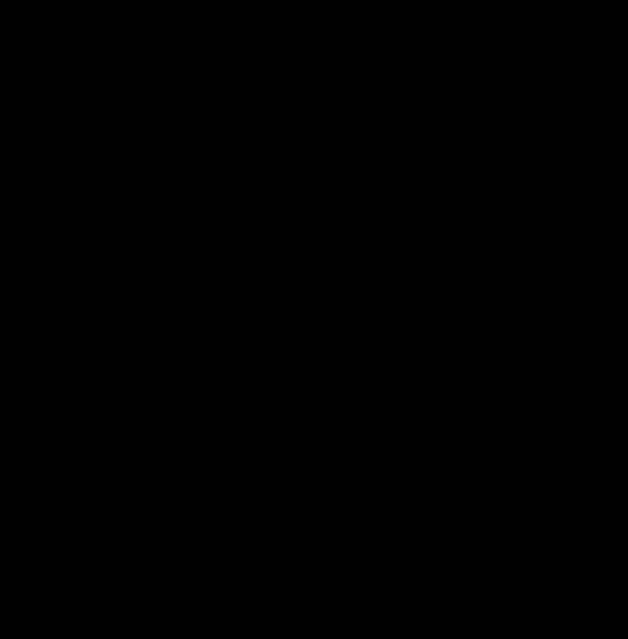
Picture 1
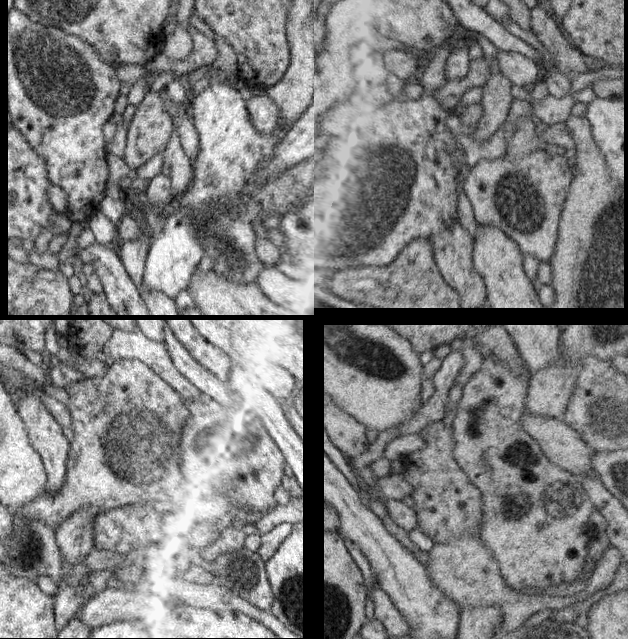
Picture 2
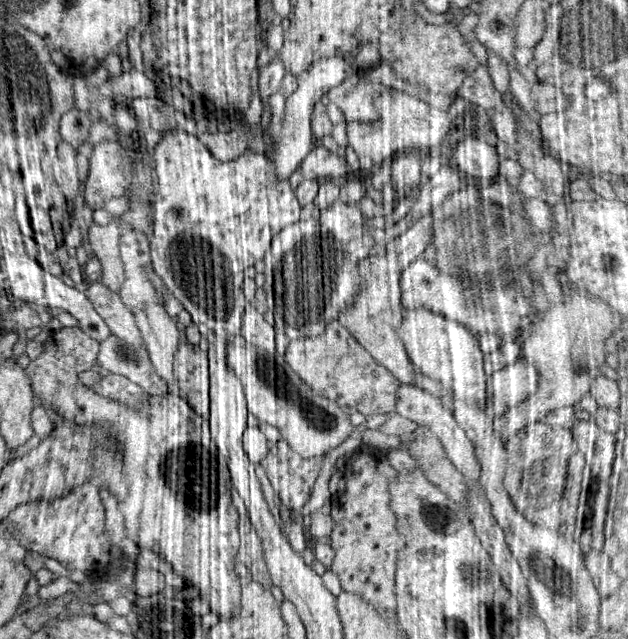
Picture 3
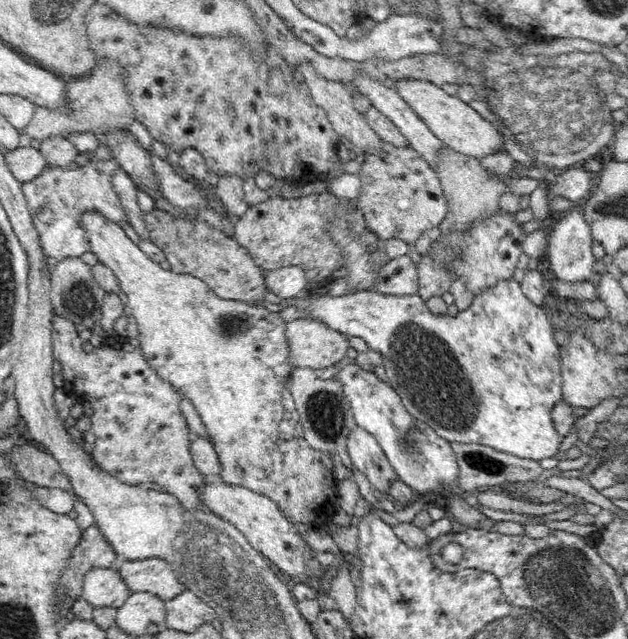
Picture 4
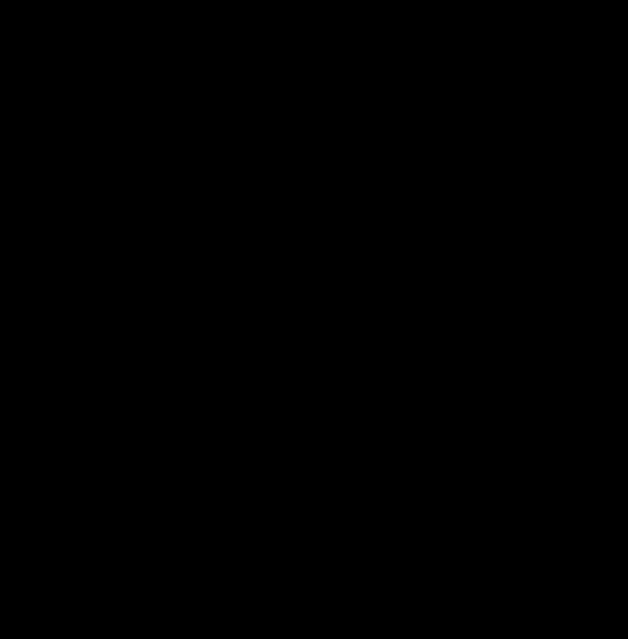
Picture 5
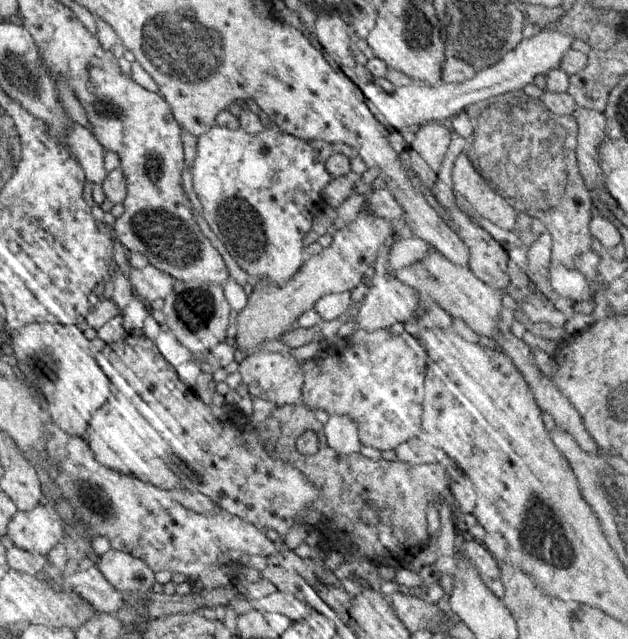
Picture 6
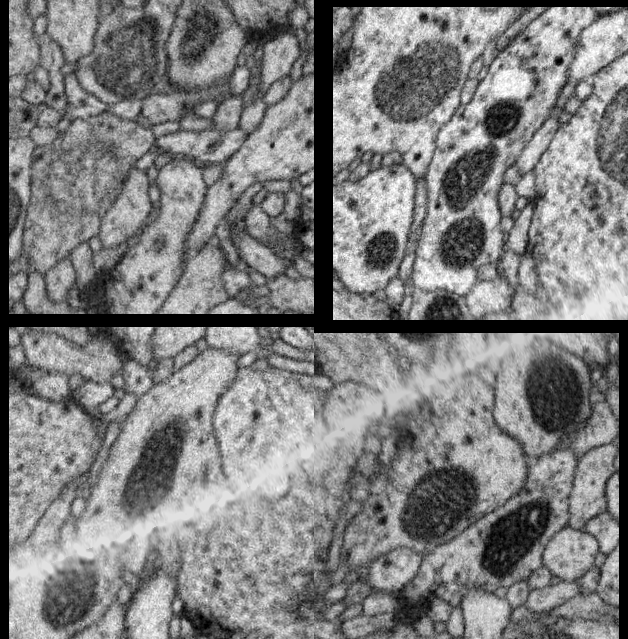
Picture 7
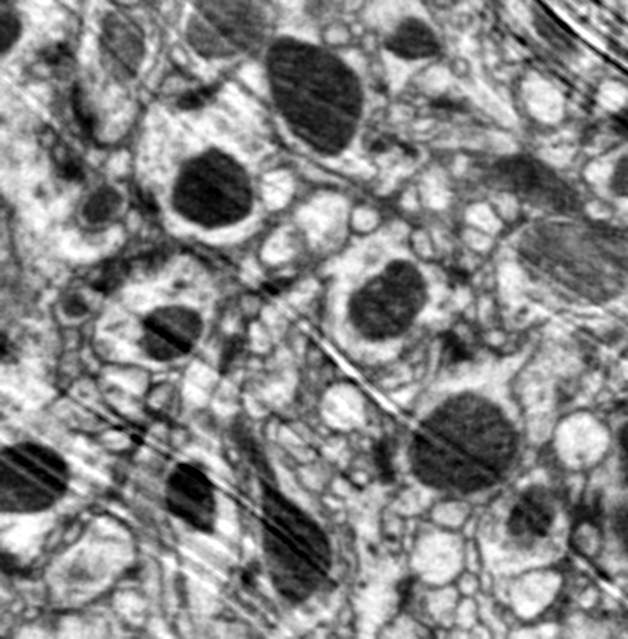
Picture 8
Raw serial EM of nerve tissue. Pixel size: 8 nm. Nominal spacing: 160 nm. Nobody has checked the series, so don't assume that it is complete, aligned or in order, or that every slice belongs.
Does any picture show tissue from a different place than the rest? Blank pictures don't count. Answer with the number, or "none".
8

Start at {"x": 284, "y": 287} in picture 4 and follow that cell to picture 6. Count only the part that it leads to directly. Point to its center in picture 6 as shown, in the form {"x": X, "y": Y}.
{"x": 341, "y": 435}

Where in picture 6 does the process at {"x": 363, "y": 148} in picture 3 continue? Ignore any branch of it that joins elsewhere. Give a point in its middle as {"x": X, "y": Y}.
{"x": 407, "y": 35}

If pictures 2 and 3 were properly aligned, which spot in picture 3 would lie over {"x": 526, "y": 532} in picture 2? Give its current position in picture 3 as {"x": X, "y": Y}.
{"x": 430, "y": 590}

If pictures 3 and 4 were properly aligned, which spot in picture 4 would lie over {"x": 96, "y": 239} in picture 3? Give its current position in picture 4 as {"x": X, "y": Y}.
{"x": 446, "y": 499}

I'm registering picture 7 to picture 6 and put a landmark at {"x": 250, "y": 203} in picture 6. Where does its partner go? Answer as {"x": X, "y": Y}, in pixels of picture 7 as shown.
{"x": 378, "y": 232}

